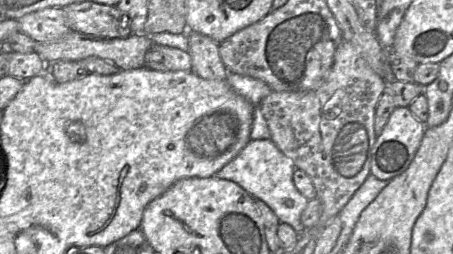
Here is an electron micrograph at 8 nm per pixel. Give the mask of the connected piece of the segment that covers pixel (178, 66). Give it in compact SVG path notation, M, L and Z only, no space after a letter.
M153 44L145 55L144 66L156 71L191 71L192 62L186 51Z

